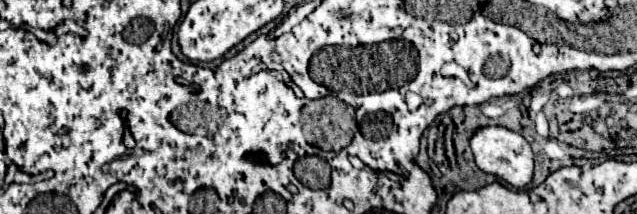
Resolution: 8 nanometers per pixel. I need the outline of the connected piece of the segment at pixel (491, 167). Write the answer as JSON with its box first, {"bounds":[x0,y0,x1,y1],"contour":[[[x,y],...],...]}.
{"bounds":[472,127,534,189],"contour":[[[506,127],[478,129],[476,135],[472,137],[472,153],[474,153],[476,165],[484,173],[496,175],[496,177],[504,179],[506,183],[510,183],[512,187],[516,187],[516,189],[524,187],[524,185],[528,185],[532,181],[534,155],[532,155],[532,149],[530,149],[528,141],[520,133],[514,133],[514,131],[506,129]]]}

